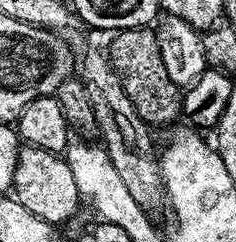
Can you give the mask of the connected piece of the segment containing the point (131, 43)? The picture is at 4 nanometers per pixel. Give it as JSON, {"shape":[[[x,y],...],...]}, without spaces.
{"shape":[[[153,27],[144,28],[124,28],[113,33],[114,41],[111,42],[108,52],[109,61],[112,63],[113,69],[117,72],[124,90],[131,99],[132,104],[136,108],[136,113],[149,126],[155,124],[170,124],[174,119],[182,116],[182,97],[183,89],[178,87],[176,82],[172,82],[168,78],[166,67],[162,60],[159,42],[157,42],[157,31]]]}

